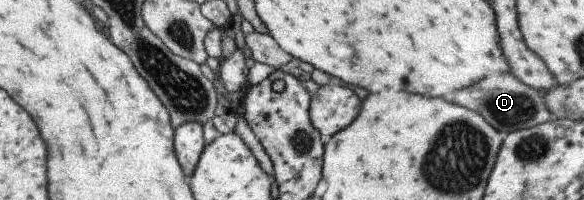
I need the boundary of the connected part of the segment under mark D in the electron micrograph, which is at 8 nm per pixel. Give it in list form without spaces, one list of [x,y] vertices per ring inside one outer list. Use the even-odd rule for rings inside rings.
[[[492,73],[479,82],[473,83],[472,88],[456,90],[452,102],[480,114],[492,128],[496,128],[502,134],[529,128],[550,119],[550,114],[543,104],[542,94],[538,94],[536,89],[519,82],[510,73],[504,75]]]

